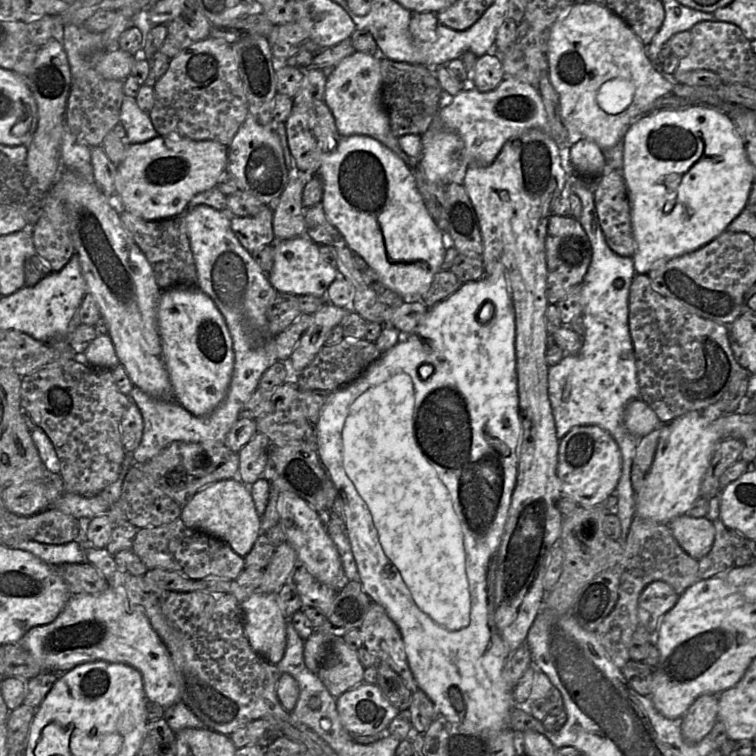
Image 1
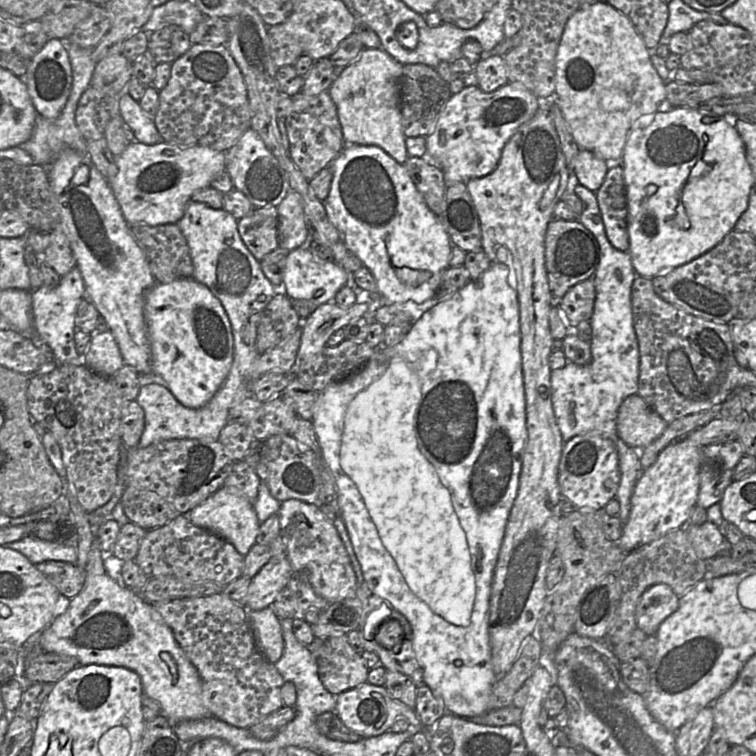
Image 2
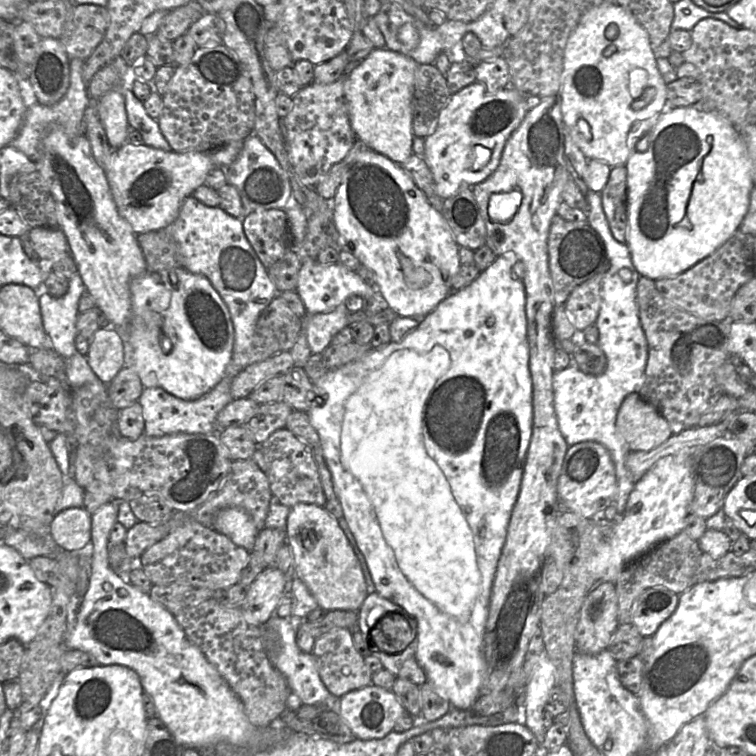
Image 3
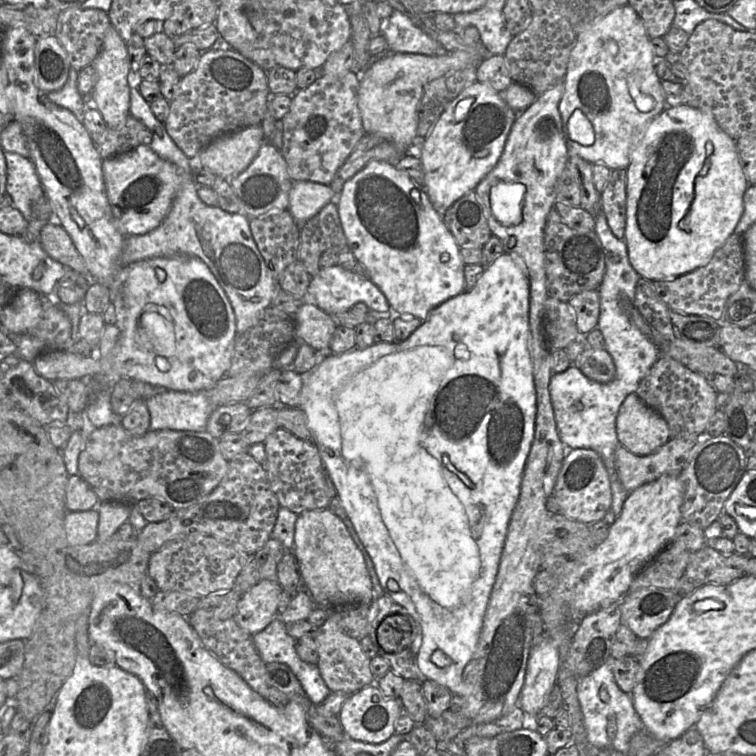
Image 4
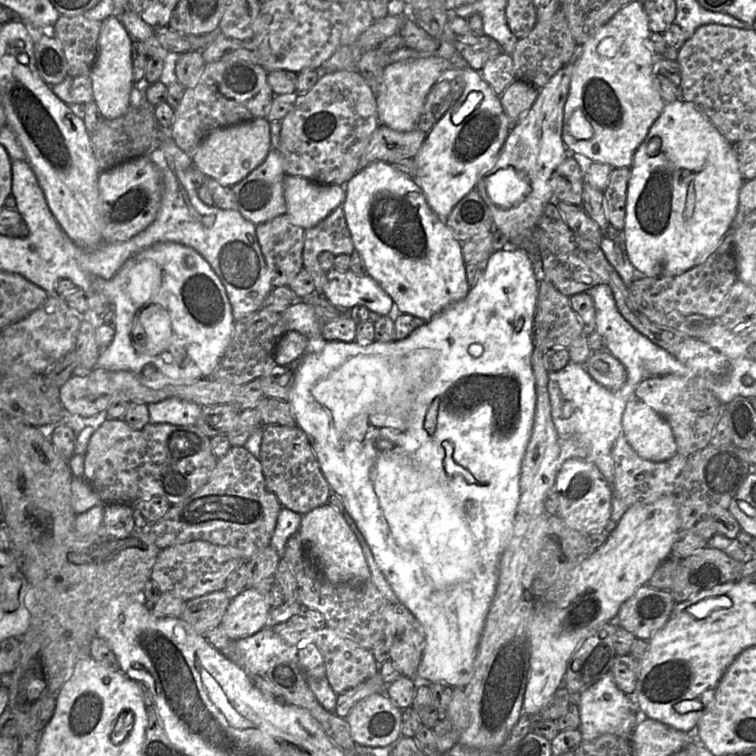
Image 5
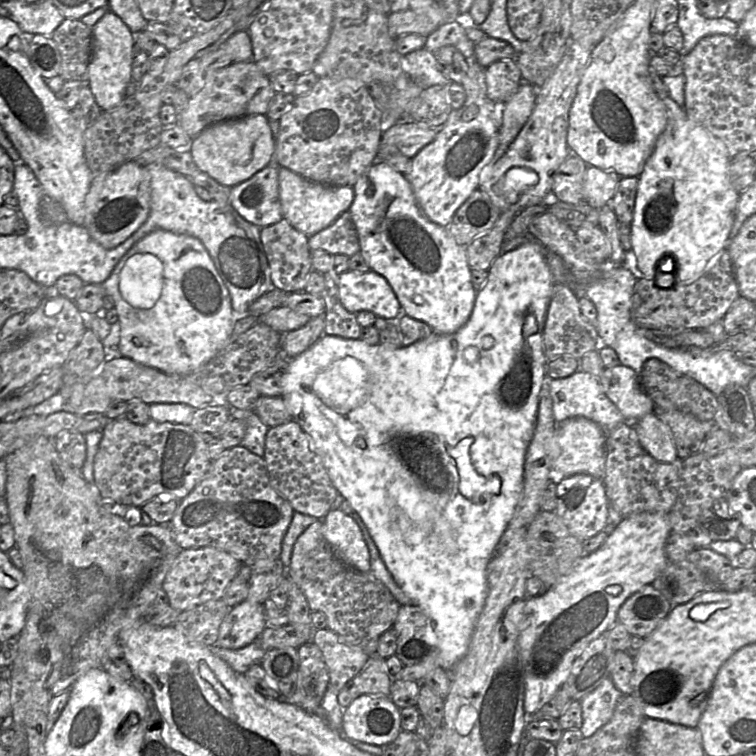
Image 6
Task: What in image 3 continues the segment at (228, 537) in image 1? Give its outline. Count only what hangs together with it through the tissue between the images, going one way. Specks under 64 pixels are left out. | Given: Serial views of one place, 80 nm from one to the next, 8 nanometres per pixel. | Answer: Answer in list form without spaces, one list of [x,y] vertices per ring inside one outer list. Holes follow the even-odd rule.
[[[229,507],[217,512],[212,528],[249,552],[254,549],[259,533],[251,516],[239,507]]]

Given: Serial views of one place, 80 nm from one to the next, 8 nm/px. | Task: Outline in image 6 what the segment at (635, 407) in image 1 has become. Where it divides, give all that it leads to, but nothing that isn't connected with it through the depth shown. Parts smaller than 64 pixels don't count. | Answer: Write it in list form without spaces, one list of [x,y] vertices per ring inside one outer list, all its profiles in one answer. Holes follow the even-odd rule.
[[[657,413],[642,417],[633,427],[645,451],[659,462],[673,463],[678,459],[670,428]]]

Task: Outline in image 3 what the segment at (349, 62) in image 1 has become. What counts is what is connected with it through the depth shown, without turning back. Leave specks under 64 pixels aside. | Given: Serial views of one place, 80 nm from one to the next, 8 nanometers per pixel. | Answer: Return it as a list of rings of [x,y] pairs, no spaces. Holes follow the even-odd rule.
[[[375,48],[345,75],[344,92],[348,102],[349,120],[357,140],[397,164],[403,164],[413,152],[412,97],[415,71],[419,65],[401,53],[387,48]]]

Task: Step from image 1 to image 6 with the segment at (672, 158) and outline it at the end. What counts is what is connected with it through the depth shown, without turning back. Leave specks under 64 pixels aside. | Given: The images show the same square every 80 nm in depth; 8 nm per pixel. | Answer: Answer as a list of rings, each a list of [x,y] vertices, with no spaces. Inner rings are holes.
[[[658,94],[668,116],[667,125],[638,177],[631,225],[631,251],[640,273],[648,279],[661,277],[667,284],[697,279],[723,251],[734,222],[739,193],[729,177],[730,155],[725,144],[703,125],[692,120],[669,94]]]

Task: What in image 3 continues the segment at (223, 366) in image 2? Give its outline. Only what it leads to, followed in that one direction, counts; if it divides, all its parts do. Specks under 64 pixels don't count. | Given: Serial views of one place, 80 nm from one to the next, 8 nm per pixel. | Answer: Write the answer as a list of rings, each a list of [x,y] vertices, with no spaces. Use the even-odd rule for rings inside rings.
[[[183,267],[157,272],[146,271],[144,274],[135,277],[131,281],[130,293],[132,309],[127,330],[127,364],[125,366],[131,367],[138,374],[140,379],[145,378],[151,373],[154,373],[159,387],[183,400],[197,399],[206,394],[208,391],[212,390],[223,378],[225,371],[231,361],[233,354],[234,328],[226,304],[224,303],[216,289],[213,287],[209,279],[204,275],[191,273]]]

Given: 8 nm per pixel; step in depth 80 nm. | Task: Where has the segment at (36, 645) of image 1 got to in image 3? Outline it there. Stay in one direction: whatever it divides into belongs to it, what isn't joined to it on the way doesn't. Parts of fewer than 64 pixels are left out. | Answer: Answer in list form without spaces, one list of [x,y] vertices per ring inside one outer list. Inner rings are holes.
[[[111,500],[91,515],[91,574],[87,590],[81,598],[76,623],[66,637],[66,649],[84,651],[92,655],[99,665],[122,665],[134,670],[144,692],[152,697],[158,717],[185,748],[209,748],[221,742],[240,747],[267,747],[260,742],[265,728],[259,728],[249,721],[242,701],[202,651],[189,641],[175,616],[112,569],[108,556],[111,547],[109,536],[111,528],[117,522],[119,503],[120,501]]]

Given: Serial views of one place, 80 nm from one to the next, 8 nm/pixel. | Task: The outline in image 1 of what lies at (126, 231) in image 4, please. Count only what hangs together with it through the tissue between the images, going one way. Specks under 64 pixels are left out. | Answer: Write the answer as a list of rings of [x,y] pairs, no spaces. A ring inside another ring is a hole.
[[[158,135],[155,138],[129,145],[123,160],[117,166],[116,195],[120,208],[147,220],[162,220],[183,215],[191,198],[216,186],[220,176],[227,171],[228,147],[212,140],[190,140]]]

